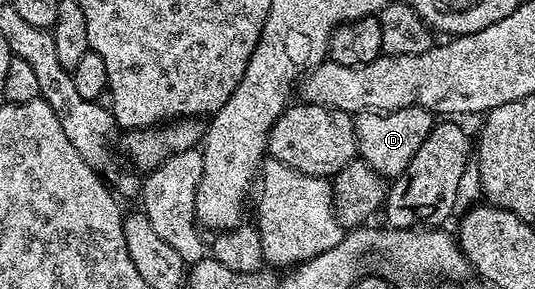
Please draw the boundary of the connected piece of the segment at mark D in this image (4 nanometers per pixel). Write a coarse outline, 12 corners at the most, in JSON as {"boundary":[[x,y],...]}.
{"boundary":[[420,105],[355,117],[358,156],[400,177],[436,123]]}

